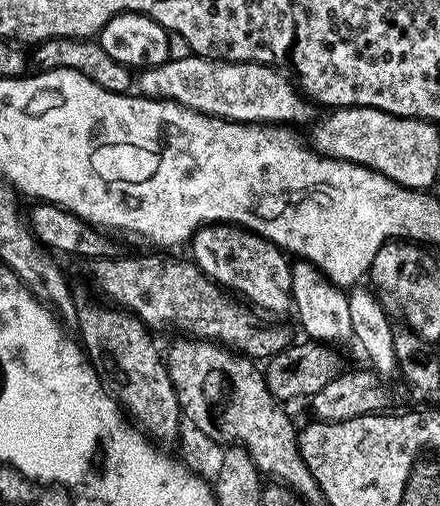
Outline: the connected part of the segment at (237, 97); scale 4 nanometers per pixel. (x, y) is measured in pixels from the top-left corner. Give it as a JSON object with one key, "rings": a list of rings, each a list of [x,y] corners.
{"rings":[[[191,53],[182,59],[169,58],[163,65],[144,68],[136,76],[135,91],[136,94],[145,95],[148,99],[166,99],[204,115],[229,119],[232,123],[298,125],[297,123],[307,122],[308,124],[314,118],[314,104],[298,90],[288,74],[280,75],[277,71],[280,70],[276,66],[267,63],[225,63],[222,59],[205,59],[201,55]]]}

